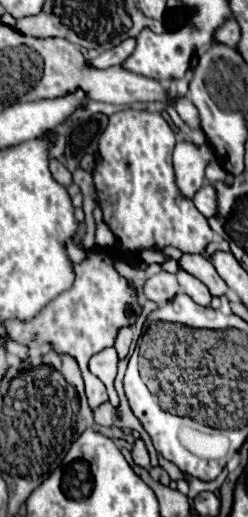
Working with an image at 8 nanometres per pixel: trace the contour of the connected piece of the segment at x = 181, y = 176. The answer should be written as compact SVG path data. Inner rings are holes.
M184 140L176 144L174 172L176 172L176 186L180 188L182 196L194 198L194 194L204 186L204 168L210 160L214 160L214 154L208 144L200 148Z

